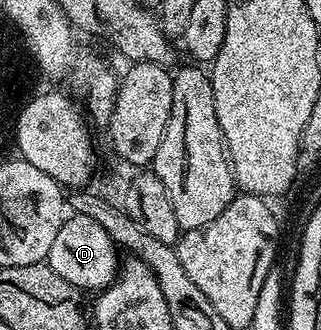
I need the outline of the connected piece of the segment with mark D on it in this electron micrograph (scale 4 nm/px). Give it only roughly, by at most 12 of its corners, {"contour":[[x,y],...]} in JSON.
{"contour":[[87,215],[66,216],[47,263],[82,291],[116,281],[119,247]]}

